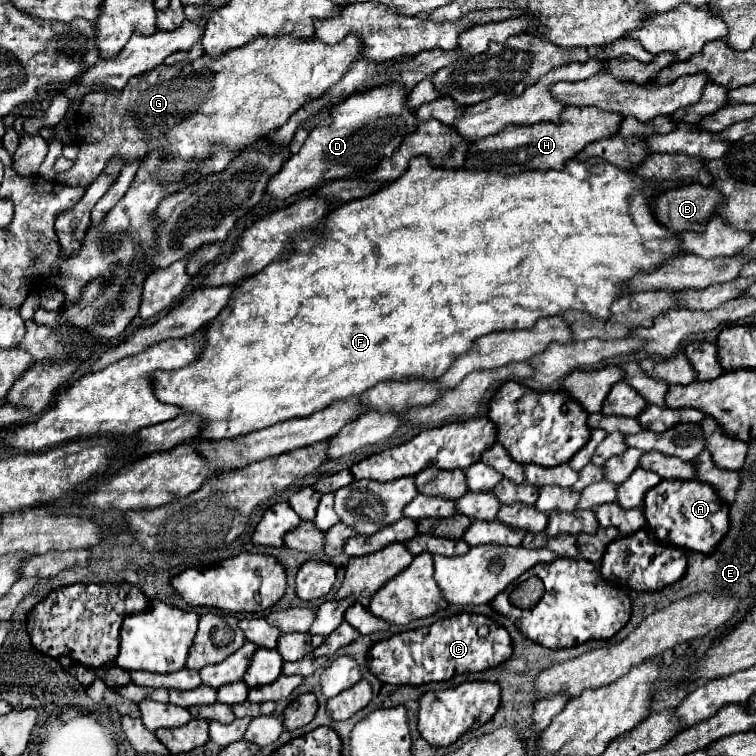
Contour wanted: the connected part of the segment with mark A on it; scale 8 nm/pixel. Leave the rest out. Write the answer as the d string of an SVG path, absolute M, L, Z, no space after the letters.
M661 480L645 494L643 514L657 540L703 554L711 554L729 530L729 504L721 500L711 484L699 480Z

